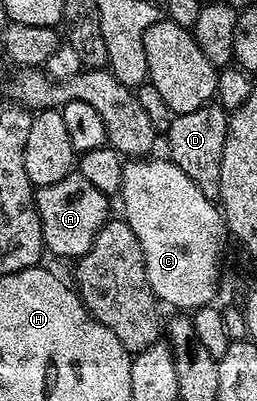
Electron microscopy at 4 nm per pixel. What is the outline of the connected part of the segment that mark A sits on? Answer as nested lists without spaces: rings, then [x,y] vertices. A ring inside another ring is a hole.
[[[73,174],[62,178],[62,182],[54,182],[45,188],[36,188],[36,213],[40,215],[42,222],[42,234],[44,235],[44,247],[49,253],[56,256],[73,256],[79,258],[85,256],[102,226],[108,223],[110,213],[108,213],[108,202],[110,196],[98,190],[93,182],[79,174]]]

